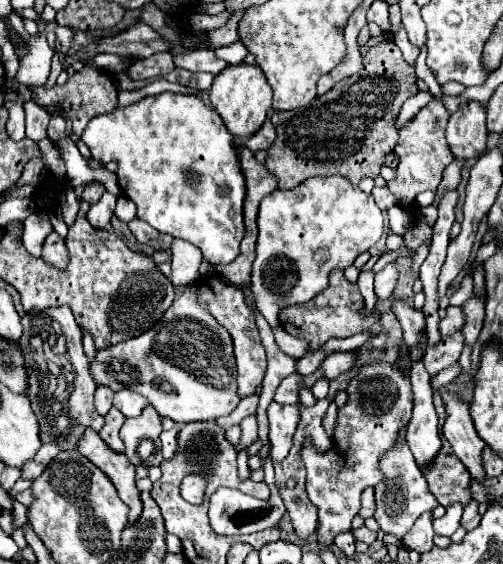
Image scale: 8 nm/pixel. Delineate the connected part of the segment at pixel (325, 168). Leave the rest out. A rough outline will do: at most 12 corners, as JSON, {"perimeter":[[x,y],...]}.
{"perimeter":[[386,40],[310,106],[270,114],[278,188],[376,178],[416,72]]}

